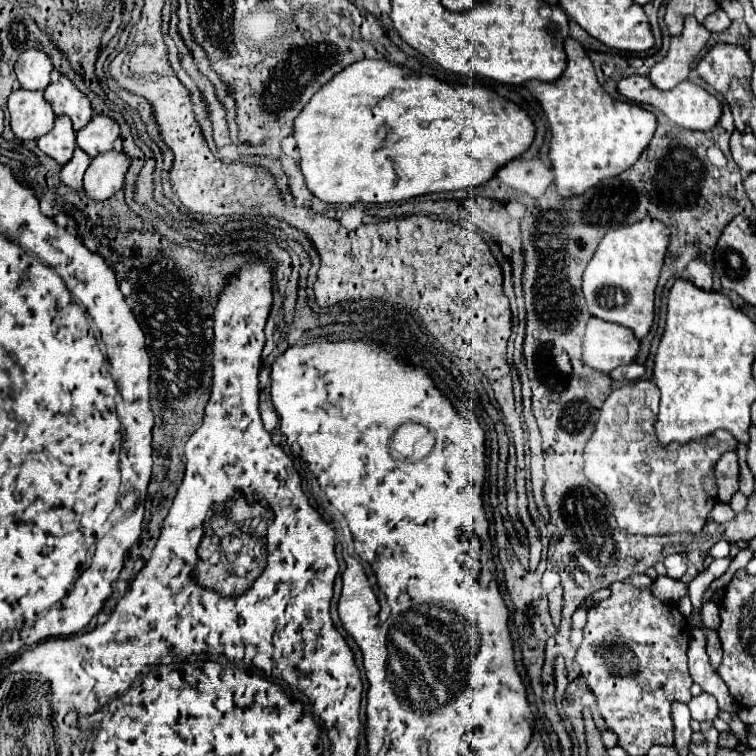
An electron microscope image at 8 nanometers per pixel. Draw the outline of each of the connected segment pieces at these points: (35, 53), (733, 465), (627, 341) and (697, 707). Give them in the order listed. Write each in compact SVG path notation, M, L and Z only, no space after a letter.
M30 48L16 62L16 76L26 90L44 90L50 84L52 62L40 48Z
M726 452L716 464L716 480L718 480L718 500L730 502L730 498L738 492L738 456L736 452Z
M590 318L584 336L584 362L594 370L612 372L616 366L630 364L640 350L640 340L626 326Z
M702 692L698 698L692 698L690 704L688 704L690 712L692 712L692 718L702 722L702 720L714 720L718 716L718 704L716 704L716 698L712 694L706 694Z

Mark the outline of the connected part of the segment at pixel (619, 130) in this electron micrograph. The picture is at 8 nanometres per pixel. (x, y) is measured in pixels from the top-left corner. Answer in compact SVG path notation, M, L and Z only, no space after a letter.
M568 38L564 48L568 54L568 68L564 74L554 82L530 80L526 88L542 104L550 122L554 184L562 196L572 196L586 192L604 178L628 170L650 144L656 130L656 116L638 104L612 98L602 86L598 88L594 66L578 40Z

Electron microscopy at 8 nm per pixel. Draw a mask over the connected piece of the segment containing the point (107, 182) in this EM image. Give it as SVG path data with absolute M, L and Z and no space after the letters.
M108 150L92 158L84 174L84 190L94 200L106 200L124 186L124 172L128 172L132 158L126 152Z

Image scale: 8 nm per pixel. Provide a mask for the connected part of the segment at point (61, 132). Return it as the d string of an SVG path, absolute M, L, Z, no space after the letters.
M58 116L54 128L38 138L38 148L52 156L58 164L66 164L72 158L72 152L76 148L76 132L72 128L72 122L68 116Z

